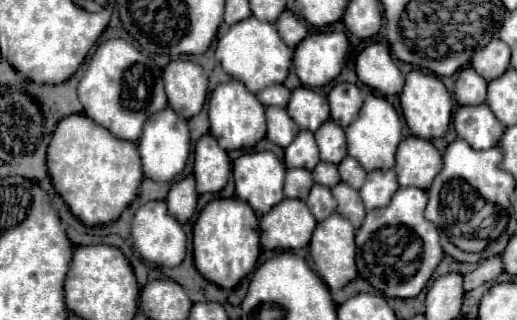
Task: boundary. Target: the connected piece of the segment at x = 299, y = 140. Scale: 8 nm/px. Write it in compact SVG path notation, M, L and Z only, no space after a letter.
M301 130L295 140L285 148L285 166L287 168L307 168L313 170L319 162L319 150L313 138L313 132Z

